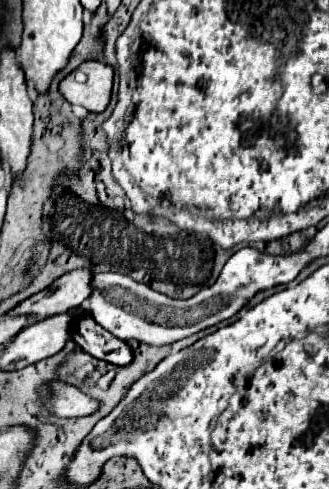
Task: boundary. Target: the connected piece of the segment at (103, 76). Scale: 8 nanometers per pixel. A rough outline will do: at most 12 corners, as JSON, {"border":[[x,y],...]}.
{"border":[[88,60],[58,84],[70,104],[102,112],[112,66]]}

